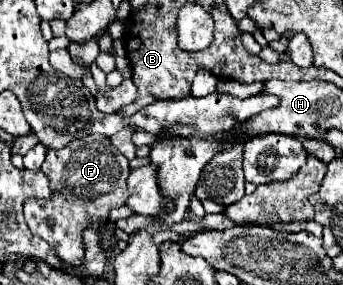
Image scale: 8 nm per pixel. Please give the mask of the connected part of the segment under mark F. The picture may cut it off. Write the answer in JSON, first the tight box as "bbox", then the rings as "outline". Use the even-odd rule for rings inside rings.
{"bbox":[24,134,130,266],"outline":[[[90,134],[80,140],[72,140],[62,150],[48,150],[42,172],[48,176],[52,190],[56,192],[52,204],[40,204],[40,200],[24,202],[24,216],[32,234],[46,240],[64,262],[78,266],[84,258],[82,226],[86,218],[108,220],[112,208],[124,206],[128,198],[126,178],[130,174],[126,156],[102,134]]]}

